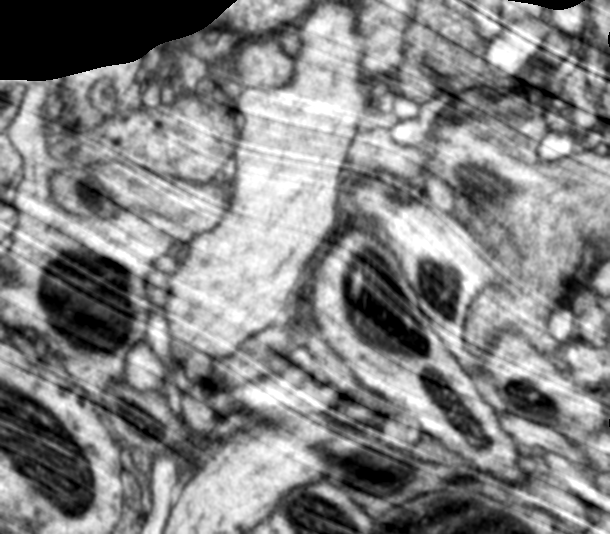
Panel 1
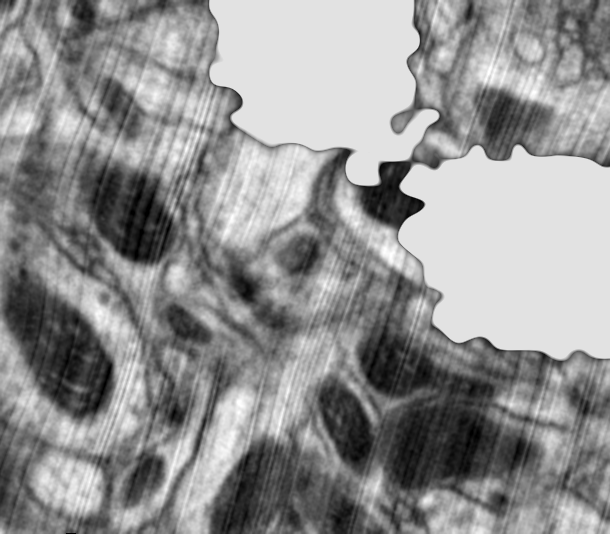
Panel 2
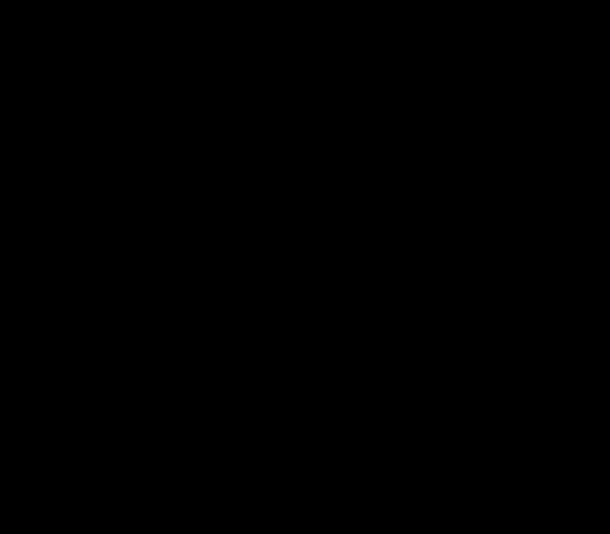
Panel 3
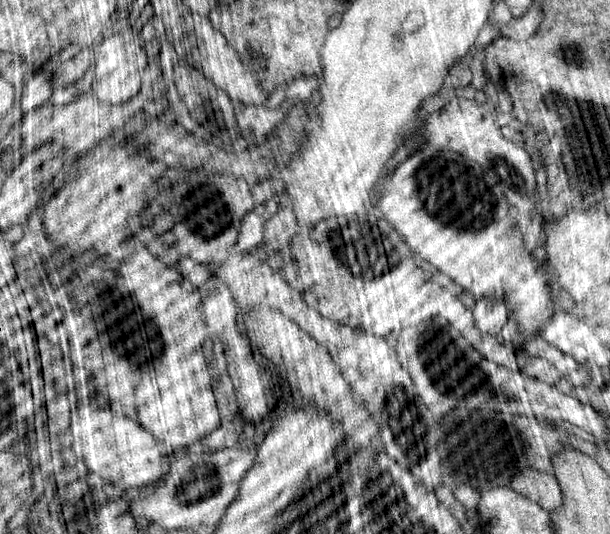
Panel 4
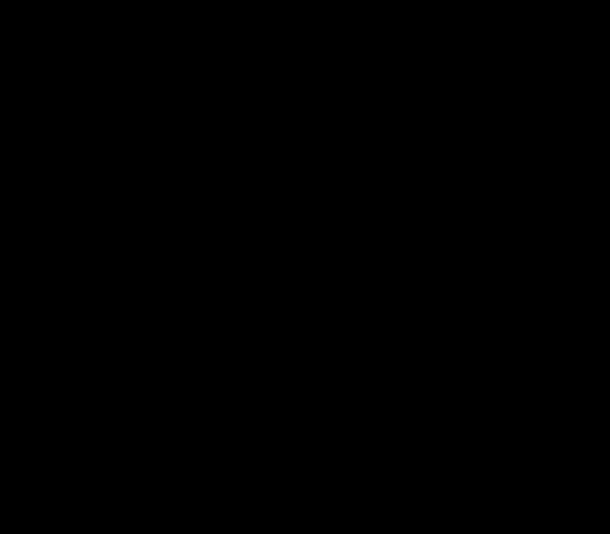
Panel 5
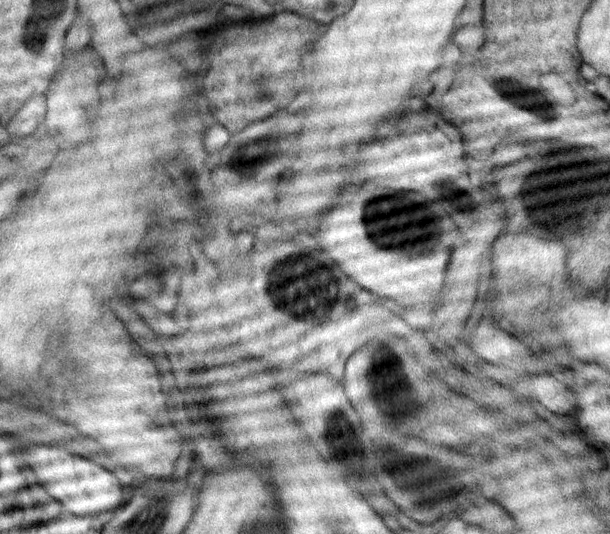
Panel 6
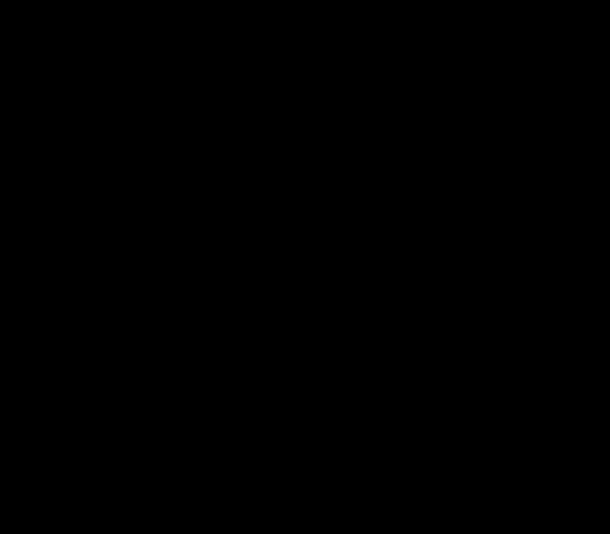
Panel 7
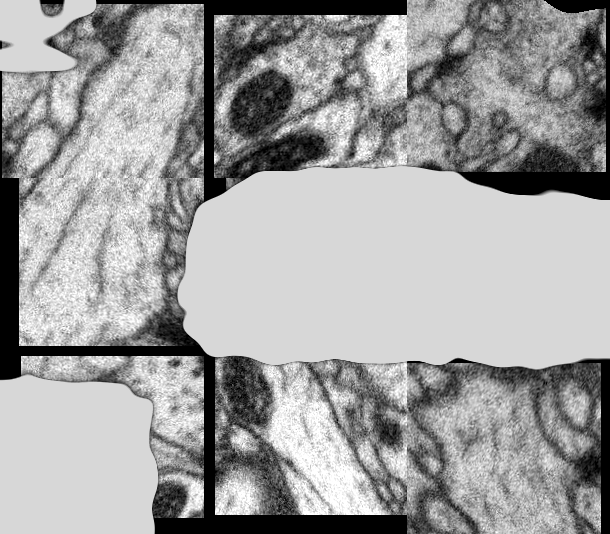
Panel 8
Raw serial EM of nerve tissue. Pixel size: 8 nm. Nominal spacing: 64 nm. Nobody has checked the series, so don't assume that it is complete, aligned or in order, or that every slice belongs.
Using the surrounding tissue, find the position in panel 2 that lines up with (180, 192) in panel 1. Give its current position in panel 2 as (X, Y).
(199, 90)

